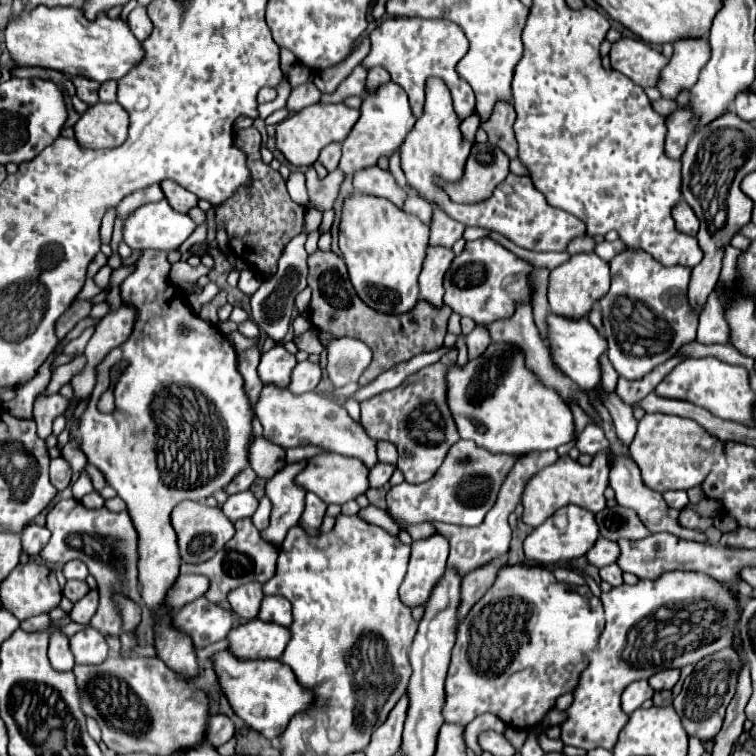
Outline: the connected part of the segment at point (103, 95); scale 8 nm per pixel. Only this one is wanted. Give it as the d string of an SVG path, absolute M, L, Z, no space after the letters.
M115 80L103 82L101 88L99 88L99 98L103 102L115 102L115 98L117 98L117 82Z

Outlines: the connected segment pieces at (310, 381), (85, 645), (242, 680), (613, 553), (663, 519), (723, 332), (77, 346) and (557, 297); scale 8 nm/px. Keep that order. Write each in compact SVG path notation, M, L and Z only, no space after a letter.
M305 360L293 368L289 390L293 394L305 394L305 392L315 390L319 382L321 382L321 366Z
M83 628L73 634L71 650L77 664L99 664L107 658L107 642L95 628Z
M223 650L213 654L211 662L233 712L269 740L275 740L285 730L293 714L311 708L311 692L299 686L293 670L279 660L239 660L231 650Z
M599 536L595 546L587 552L587 560L597 568L613 564L617 562L617 558L619 558L619 546L613 540L603 540L603 536Z
M615 454L615 462L611 466L611 476L609 476L609 484L611 488L615 490L615 500L619 506L625 506L625 508L631 508L639 514L639 518L643 520L643 524L651 530L651 532L669 532L669 534L675 534L683 540L693 540L693 542L707 542L705 538L705 532L701 530L689 530L689 528L683 528L679 526L679 510L675 508L669 508L667 502L663 500L663 496L651 488L647 488L641 480L641 472L639 468L633 464L631 458L625 458L625 456L619 456Z
M713 290L711 298L707 298L701 310L696 341L702 344L729 342L729 326L723 318L723 304L717 296L717 290Z
M87 328L77 340L71 340L65 348L63 348L63 354L75 354L75 352L79 352L79 354L83 354L83 350L85 350L85 344L89 342L89 338L91 338L91 334L93 334L93 328Z
M577 254L567 264L551 270L549 304L551 310L563 318L587 318L593 304L599 302L609 288L609 262L597 254Z

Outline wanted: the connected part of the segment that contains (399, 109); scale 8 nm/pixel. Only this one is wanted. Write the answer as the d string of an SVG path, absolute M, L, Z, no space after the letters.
M395 82L383 84L375 94L365 94L361 104L361 118L357 120L351 134L343 142L343 156L339 168L347 176L353 176L355 170L377 166L377 160L383 156L391 158L393 152L403 144L405 136L411 132L413 124L415 124L415 116L409 108L407 94Z

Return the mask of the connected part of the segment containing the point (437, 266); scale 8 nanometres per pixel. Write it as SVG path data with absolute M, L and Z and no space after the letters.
M427 248L427 260L419 276L421 300L427 300L431 306L443 306L443 276L453 262L455 254L449 248Z

